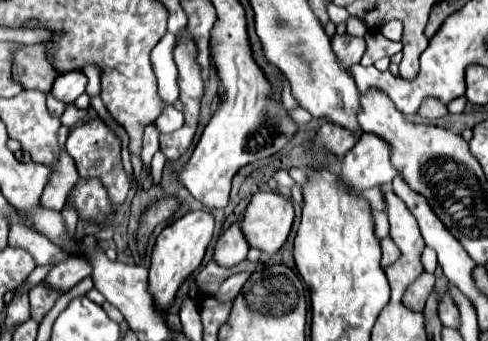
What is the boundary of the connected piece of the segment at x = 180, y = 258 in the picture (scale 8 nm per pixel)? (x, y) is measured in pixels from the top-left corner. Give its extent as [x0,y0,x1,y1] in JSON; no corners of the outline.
[148,210,214,312]

